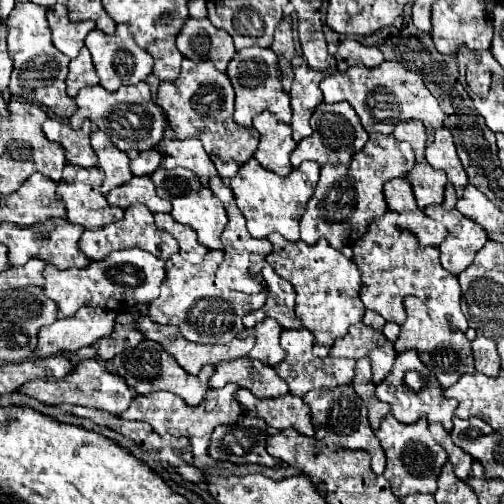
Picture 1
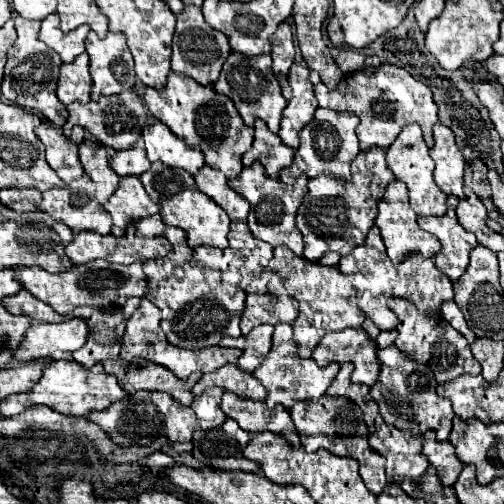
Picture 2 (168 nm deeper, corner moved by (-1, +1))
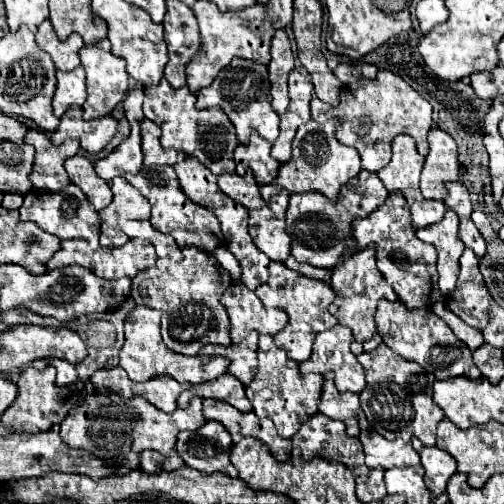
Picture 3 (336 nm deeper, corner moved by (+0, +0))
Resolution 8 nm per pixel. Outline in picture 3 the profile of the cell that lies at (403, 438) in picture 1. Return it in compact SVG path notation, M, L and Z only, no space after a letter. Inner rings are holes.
M371 426L361 428L359 440L365 450L365 462L371 468L393 468L393 466L419 466L417 450L403 440L387 440L379 436Z

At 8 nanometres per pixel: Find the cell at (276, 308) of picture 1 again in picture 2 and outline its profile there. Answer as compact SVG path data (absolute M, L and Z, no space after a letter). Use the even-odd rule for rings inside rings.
M246 295L246 307L242 311L240 329L242 335L248 335L256 323L292 323L296 319L296 309L290 297L274 299L270 295Z

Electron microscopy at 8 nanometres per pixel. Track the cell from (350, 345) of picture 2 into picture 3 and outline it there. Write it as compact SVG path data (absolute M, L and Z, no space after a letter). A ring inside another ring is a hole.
M335 326L331 330L321 332L315 338L313 354L307 362L299 364L301 374L327 374L329 370L335 372L335 386L339 392L355 392L363 390L365 374L363 366L359 366L357 356L351 352L351 330L347 326Z

